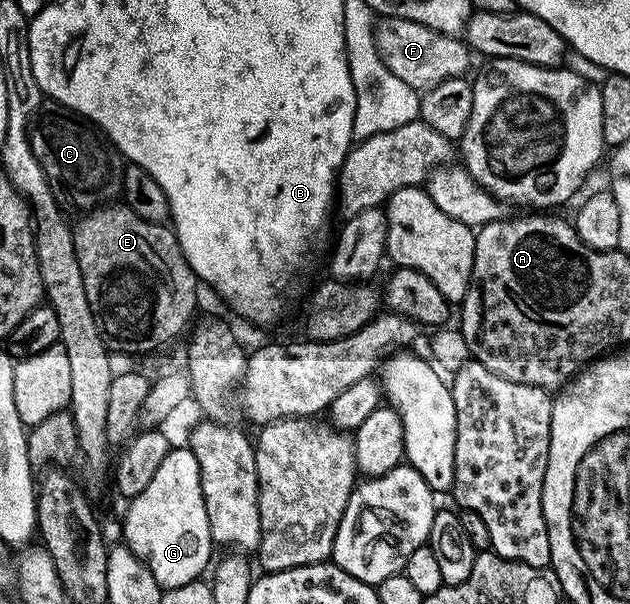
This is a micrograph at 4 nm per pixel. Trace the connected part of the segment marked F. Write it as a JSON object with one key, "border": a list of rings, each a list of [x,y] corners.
{"border":[[[383,16],[374,23],[374,28],[376,50],[385,66],[418,92],[432,90],[445,80],[462,78],[468,73],[473,54],[466,41],[458,37],[442,34],[408,18]]]}

